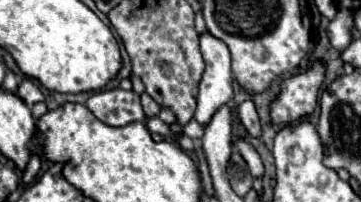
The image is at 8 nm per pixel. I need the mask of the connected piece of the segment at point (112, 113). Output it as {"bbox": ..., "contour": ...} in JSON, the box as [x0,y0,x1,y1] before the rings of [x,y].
{"bbox":[86,87,144,127],"contour":[[[120,87],[110,91],[94,93],[86,107],[106,125],[124,127],[132,121],[144,121],[144,111],[140,105],[140,95],[134,91],[124,91]]]}

